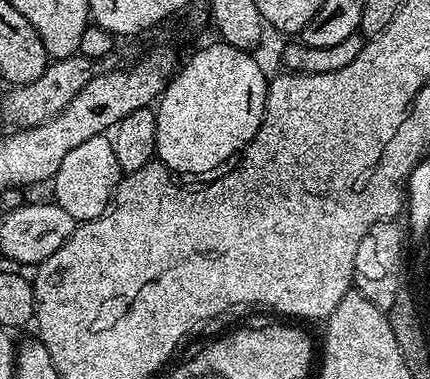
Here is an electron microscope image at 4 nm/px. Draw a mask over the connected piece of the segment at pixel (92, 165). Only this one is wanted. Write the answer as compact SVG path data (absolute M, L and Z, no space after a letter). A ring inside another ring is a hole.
M104 134L94 136L81 146L69 150L65 154L61 166L57 166L57 174L53 181L55 196L53 202L65 210L77 222L96 220L110 209L115 194L115 187L119 185L121 173L117 166L117 154L111 145L112 137Z

